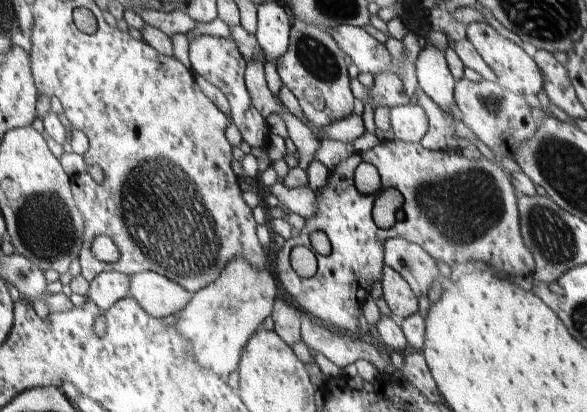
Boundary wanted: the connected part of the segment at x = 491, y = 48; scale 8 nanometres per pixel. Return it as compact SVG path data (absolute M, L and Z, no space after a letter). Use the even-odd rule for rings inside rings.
M481 22L470 23L467 25L466 36L474 43L485 65L493 72L494 80L502 87L519 95L536 95L543 88L543 76L536 61L516 44L503 38L490 25Z

